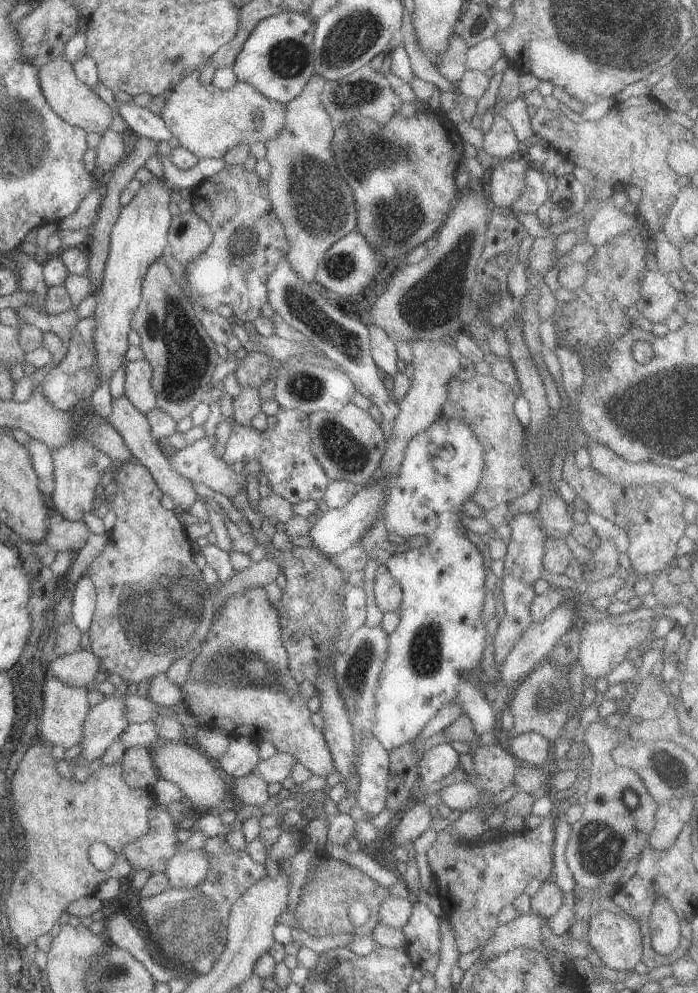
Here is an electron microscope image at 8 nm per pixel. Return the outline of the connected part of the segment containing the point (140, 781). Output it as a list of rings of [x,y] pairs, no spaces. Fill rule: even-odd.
[[[132,746],[125,749],[120,758],[122,781],[132,789],[149,788],[157,782],[158,774],[154,767],[151,750]]]

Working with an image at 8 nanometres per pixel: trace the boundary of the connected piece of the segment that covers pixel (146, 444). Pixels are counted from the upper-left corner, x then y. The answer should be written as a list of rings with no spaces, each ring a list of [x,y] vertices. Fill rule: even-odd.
[[[121,396],[117,398],[111,398],[111,414],[105,420],[115,429],[115,432],[121,437],[123,444],[130,452],[132,460],[142,464],[151,474],[152,479],[155,481],[157,488],[161,494],[169,496],[173,501],[174,506],[179,506],[181,510],[186,511],[195,502],[197,498],[201,498],[203,492],[201,492],[190,480],[187,480],[184,476],[176,473],[168,463],[168,456],[166,456],[150,435],[150,426],[148,425],[148,419],[142,412],[139,412],[128,400],[127,397]]]

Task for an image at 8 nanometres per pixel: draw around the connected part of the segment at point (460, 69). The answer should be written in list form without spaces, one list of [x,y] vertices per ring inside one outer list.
[[[453,34],[449,37],[446,49],[439,53],[433,62],[433,66],[441,78],[445,78],[452,84],[461,78],[461,75],[466,71],[464,62],[467,49],[468,46],[460,36]]]

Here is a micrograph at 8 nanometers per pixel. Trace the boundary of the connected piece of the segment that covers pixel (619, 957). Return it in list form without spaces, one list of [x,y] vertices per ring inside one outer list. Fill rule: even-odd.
[[[599,906],[588,918],[588,930],[585,939],[600,958],[603,965],[622,973],[631,972],[642,957],[642,936],[638,922],[624,914],[618,915]]]

